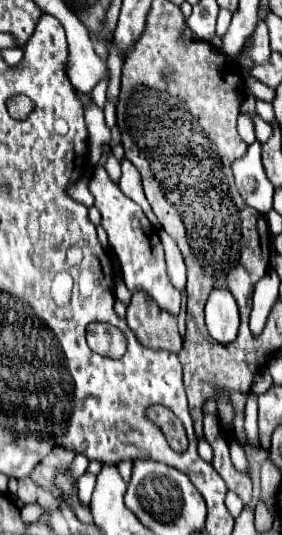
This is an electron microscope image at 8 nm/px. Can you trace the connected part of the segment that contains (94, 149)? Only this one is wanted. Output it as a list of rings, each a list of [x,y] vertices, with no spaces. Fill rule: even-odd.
[[[95,104],[85,110],[85,126],[89,132],[89,164],[95,164],[97,152],[101,152],[103,146],[111,142],[111,132],[103,120],[103,110]]]

